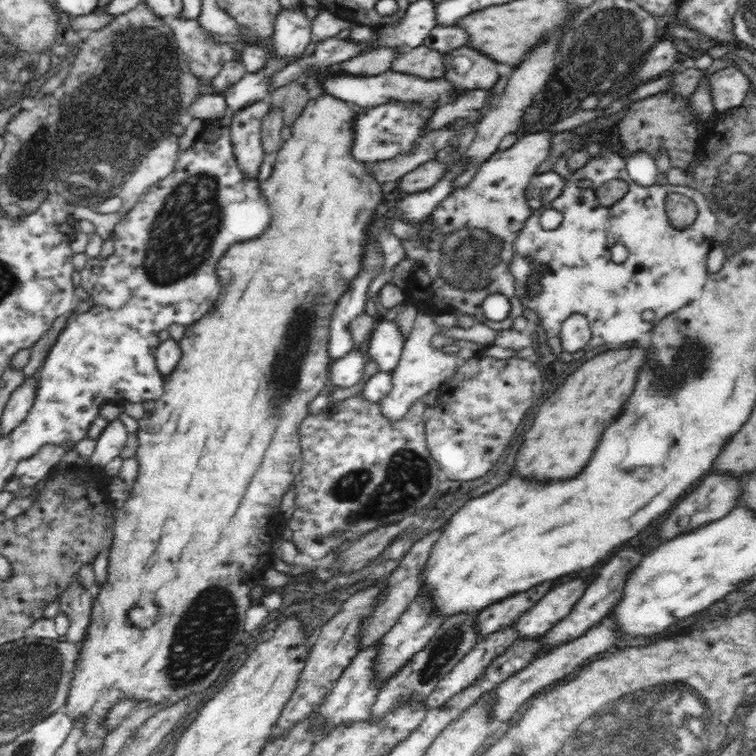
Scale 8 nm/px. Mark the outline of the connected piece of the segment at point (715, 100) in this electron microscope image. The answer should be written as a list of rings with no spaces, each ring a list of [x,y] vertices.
[[[736,66],[726,67],[709,77],[708,91],[716,114],[741,106],[751,92],[751,80]]]

